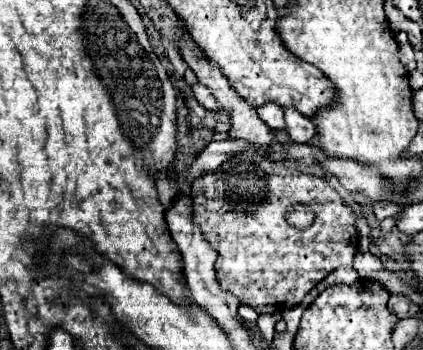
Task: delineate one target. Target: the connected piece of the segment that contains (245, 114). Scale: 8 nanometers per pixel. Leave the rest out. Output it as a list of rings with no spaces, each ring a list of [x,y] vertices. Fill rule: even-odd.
[[[184,33],[180,41],[180,53],[198,81],[204,83],[222,105],[220,113],[228,115],[232,125],[228,137],[252,143],[252,149],[232,157],[218,171],[192,181],[196,223],[208,233],[208,239],[218,251],[216,279],[220,289],[232,293],[256,313],[290,309],[302,303],[310,289],[330,271],[352,267],[358,247],[356,213],[322,177],[302,173],[294,159],[268,157],[268,153],[280,145],[276,133],[260,121],[256,109],[228,85],[220,69],[204,59],[188,33]],[[300,203],[314,211],[314,223],[306,229],[298,229],[286,221],[288,209]]]

